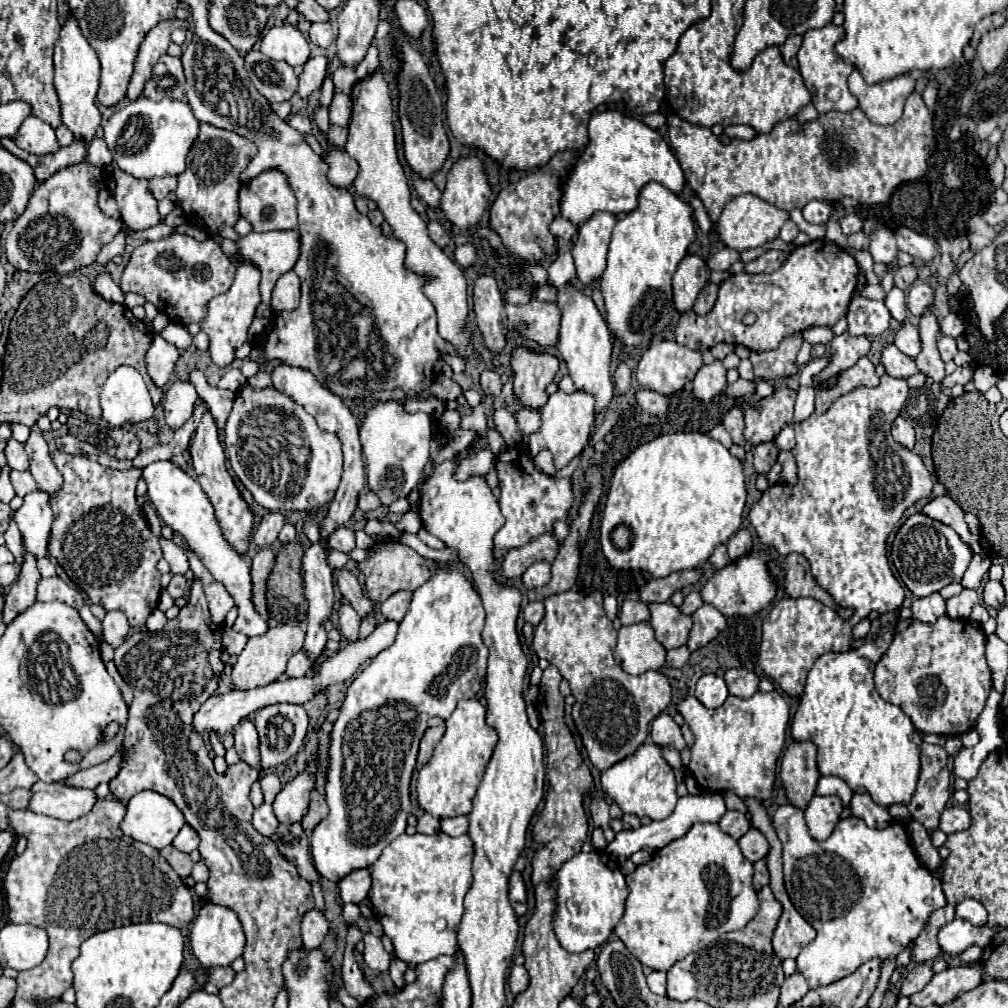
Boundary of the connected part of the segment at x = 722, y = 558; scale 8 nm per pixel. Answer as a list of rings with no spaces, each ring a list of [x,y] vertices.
[[[726,544],[716,546],[716,550],[714,550],[714,554],[712,554],[710,560],[712,560],[712,564],[714,564],[716,568],[728,566],[728,564],[730,564],[730,558],[728,558],[728,554],[726,554]]]

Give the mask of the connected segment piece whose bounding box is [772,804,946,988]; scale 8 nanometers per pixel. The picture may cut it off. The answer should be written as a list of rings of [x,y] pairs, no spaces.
[[[784,804],[776,810],[772,824],[784,846],[782,862],[786,892],[800,916],[816,930],[816,940],[810,942],[796,958],[798,972],[806,978],[810,988],[832,984],[852,974],[872,958],[886,960],[890,956],[898,956],[900,950],[904,950],[908,942],[922,932],[930,914],[946,904],[940,880],[932,878],[930,870],[916,858],[906,838],[906,830],[898,822],[882,830],[872,830],[864,824],[864,820],[850,816],[836,824],[828,840],[818,842],[808,832],[804,812]]]

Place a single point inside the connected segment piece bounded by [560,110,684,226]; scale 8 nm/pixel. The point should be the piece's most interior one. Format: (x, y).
(623, 154)

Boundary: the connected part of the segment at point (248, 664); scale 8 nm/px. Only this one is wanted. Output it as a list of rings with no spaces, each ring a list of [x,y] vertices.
[[[282,624],[278,628],[270,628],[266,632],[266,636],[254,636],[248,638],[246,648],[238,654],[236,664],[232,666],[232,684],[236,690],[252,690],[258,686],[268,686],[272,682],[276,682],[284,670],[288,660],[302,650],[302,642],[304,642],[304,628],[300,624]]]

